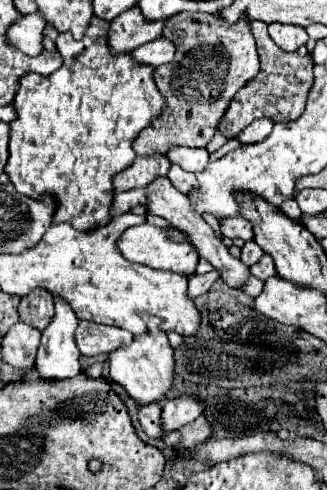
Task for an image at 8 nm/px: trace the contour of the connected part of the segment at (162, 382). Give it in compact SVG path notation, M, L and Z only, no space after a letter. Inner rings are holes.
M142 315L148 328L148 335L140 335L132 345L120 347L110 353L110 379L126 387L128 395L136 399L140 405L148 405L152 401L160 401L170 387L174 385L176 361L174 349L168 343L166 333L162 331L163 320L153 315Z

